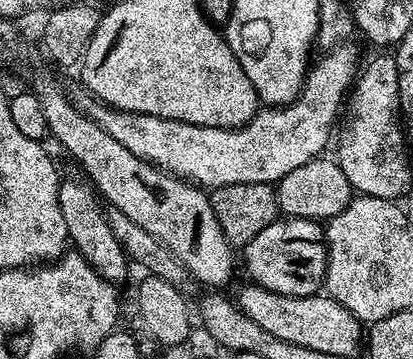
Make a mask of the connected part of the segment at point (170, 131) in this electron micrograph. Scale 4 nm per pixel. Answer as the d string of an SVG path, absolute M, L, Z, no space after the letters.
M341 43L335 45L325 55L313 62L312 68L308 73L308 80L302 87L302 92L298 94L295 101L290 102L289 105L283 105L281 107L262 107L258 112L254 114L254 117L246 125L243 125L241 129L217 129L216 127L200 127L199 125L193 125L192 123L184 123L183 121L173 121L172 119L164 119L163 117L157 117L156 115L144 115L143 113L123 113L117 109L110 108L109 105L102 104L101 101L89 96L82 95L82 98L77 98L76 104L83 113L87 113L90 116L91 121L95 121L104 131L108 131L108 135L112 135L112 139L116 139L116 143L121 143L122 146L128 147L128 151L132 151L132 155L141 157L144 161L149 161L150 164L161 167L165 172L175 176L181 177L199 187L205 187L207 190L213 191L224 187L225 185L235 185L236 183L264 183L269 185L271 183L277 183L277 181L284 175L288 175L288 171L296 171L296 167L300 167L303 163L308 163L314 157L323 156L326 144L330 141L330 132L334 129L334 120L339 117L344 109L344 102L347 100L348 94L351 92L352 86L360 72L360 61L358 65L358 49L353 43Z

